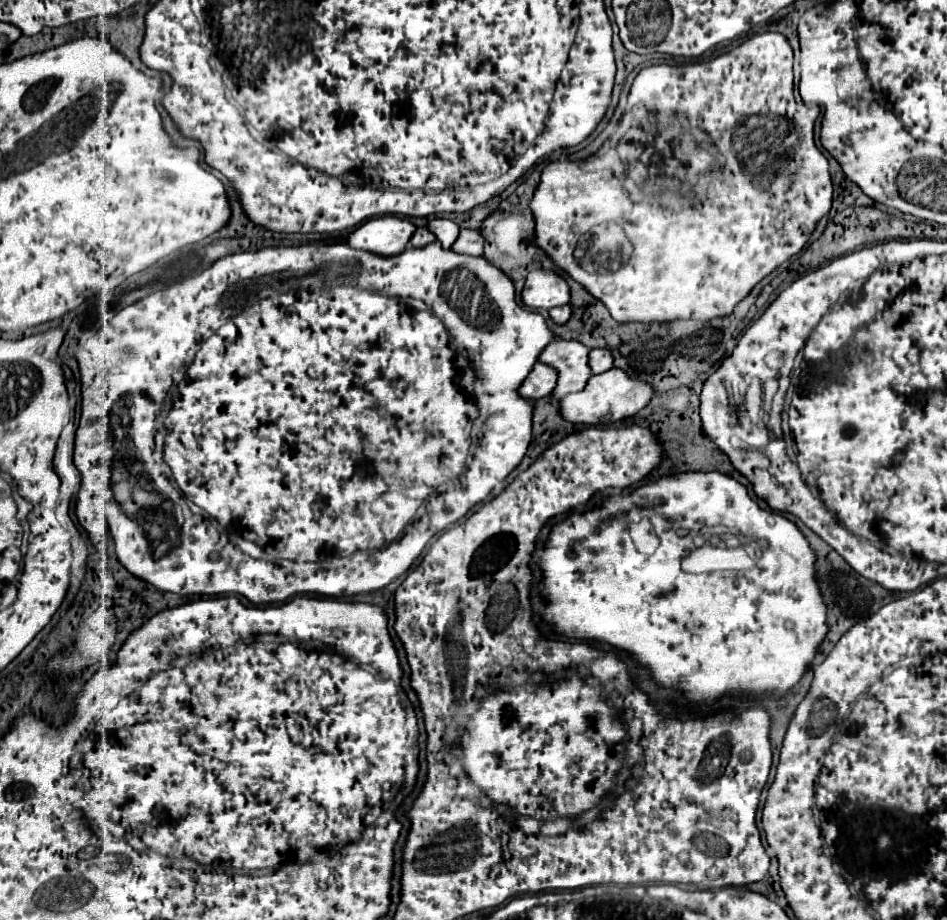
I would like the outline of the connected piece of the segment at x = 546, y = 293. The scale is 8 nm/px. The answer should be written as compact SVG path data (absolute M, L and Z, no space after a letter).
M534 269L526 277L522 301L534 309L552 309L570 303L570 287L562 275L550 269Z

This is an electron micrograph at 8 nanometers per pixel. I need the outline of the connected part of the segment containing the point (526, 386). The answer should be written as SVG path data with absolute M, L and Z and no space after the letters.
M536 363L534 369L530 371L530 375L520 385L520 395L526 399L532 399L532 401L538 401L552 393L552 389L556 387L556 381L558 381L556 369L552 369L550 365L544 365L544 363Z

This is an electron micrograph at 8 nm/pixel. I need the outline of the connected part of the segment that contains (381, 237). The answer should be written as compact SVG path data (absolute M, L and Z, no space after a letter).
M376 217L350 233L348 245L378 255L396 255L406 249L414 231L416 225L412 225L408 219Z

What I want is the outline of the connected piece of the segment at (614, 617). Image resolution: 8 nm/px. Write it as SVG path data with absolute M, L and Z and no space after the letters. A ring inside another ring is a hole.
M712 471L712 473L694 473L694 475L692 473L676 473L672 477L662 477L662 479L654 481L654 483L650 483L650 485L644 485L644 487L636 489L630 497L610 497L610 499L604 501L602 509L588 511L588 513L582 513L582 515L570 515L562 523L554 525L552 533L550 533L550 539L546 543L546 549L538 551L540 569L544 571L544 587L546 587L546 593L550 595L548 607L546 607L546 619L556 627L556 631L564 633L566 637L598 639L598 641L606 641L606 643L610 643L610 645L614 645L618 649L630 651L636 661L640 661L642 665L648 665L652 669L654 679L660 685L684 689L686 691L684 693L686 699L694 701L694 703L710 705L710 703L714 703L718 697L722 697L726 693L736 695L736 697L762 697L766 693L770 693L770 695L784 695L790 687L794 687L800 681L806 665L812 661L818 645L822 643L824 635L828 633L828 627L826 627L826 605L822 601L822 595L818 591L818 583L814 579L816 555L810 549L810 545L804 539L804 535L798 531L798 527L792 521L786 523L788 519L782 517L784 519L784 527L778 527L778 525L782 525L780 517L782 515L778 515L778 513L762 511L758 507L758 503L748 497L748 491L746 491L744 485L740 485L732 477L726 477L726 475L716 473L716 471ZM644 519L650 522L652 532L660 537L660 547L650 555L638 551L634 547L634 543L632 543L630 533L628 533L631 523L638 524ZM734 533L744 533L744 535L752 537L751 543L755 546L757 552L762 554L762 551L766 549L766 556L761 555L760 557L757 556L757 558L750 558L751 564L749 565L748 563L748 566L740 567L740 569L720 569L720 571L704 571L704 573L688 573L688 571L682 569L682 559L688 557L694 551L694 537L698 537L698 535L720 537L722 539L719 545L703 547L736 549L740 555L740 540L733 536Z

